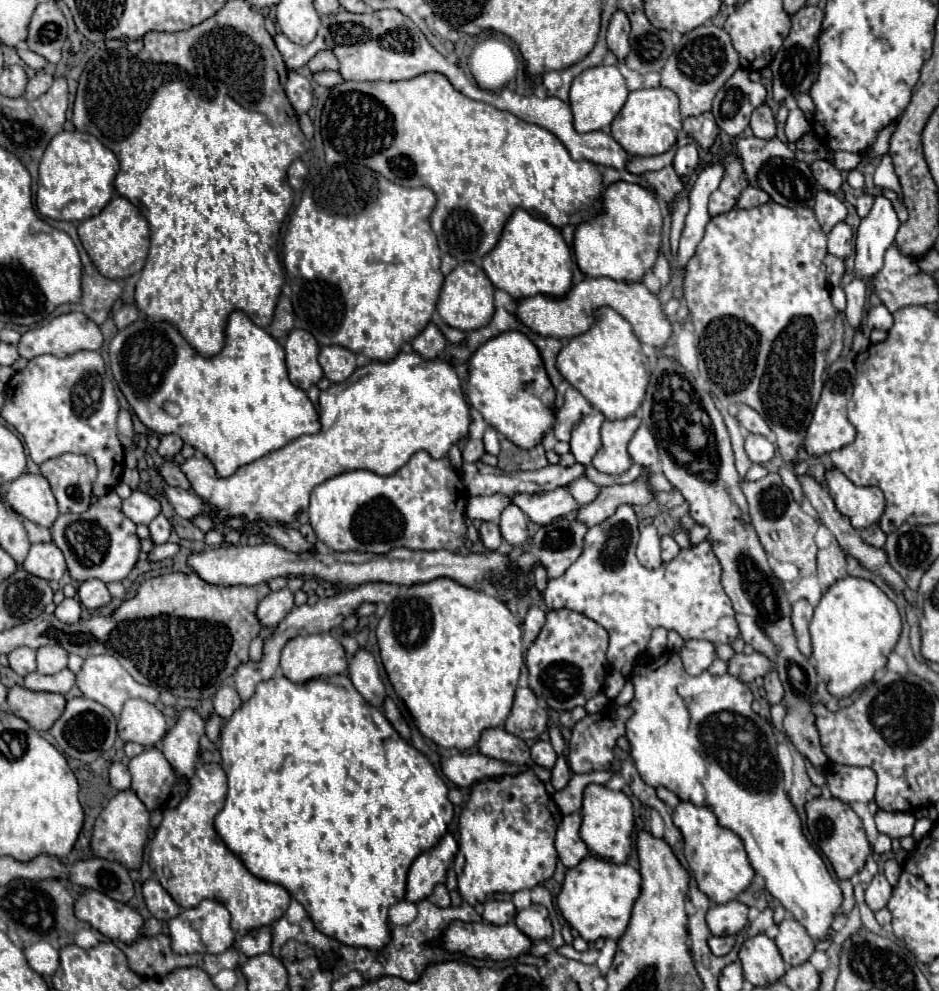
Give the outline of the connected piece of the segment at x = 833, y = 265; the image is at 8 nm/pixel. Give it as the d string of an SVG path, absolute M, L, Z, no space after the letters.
M827 254L825 258L825 266L827 266L827 278L829 278L829 284L833 288L841 286L841 278L845 274L845 262L833 254Z

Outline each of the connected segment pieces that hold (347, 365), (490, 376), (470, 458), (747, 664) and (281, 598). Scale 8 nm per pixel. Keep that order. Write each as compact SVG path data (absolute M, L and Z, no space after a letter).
M325 346L319 354L319 364L325 372L325 378L331 382L345 382L357 368L355 354L343 346Z
M503 332L501 336L485 342L469 360L469 382L467 382L467 398L469 404L483 414L487 424L491 424L497 432L509 438L519 448L531 450L541 444L547 430L555 424L555 388L551 386L543 360L537 352L537 346L521 332Z
M469 438L469 440L467 440L467 446L465 446L465 450L463 450L463 460L465 460L465 462L477 462L483 454L485 454L483 440L473 440L473 438Z
M759 652L735 654L729 660L729 674L745 684L753 682L757 676L765 676L767 672L771 672L771 662L767 656L761 656Z
M283 588L277 592L269 592L261 600L261 604L257 608L257 616L263 626L277 626L289 614L289 610L293 606L295 606L293 594L287 588Z

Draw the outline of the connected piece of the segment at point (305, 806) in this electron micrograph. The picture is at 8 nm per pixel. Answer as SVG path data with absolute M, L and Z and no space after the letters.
M337 674L329 678L315 678L303 684L295 684L281 678L271 678L257 684L255 694L241 704L227 720L221 730L221 766L229 780L229 792L225 798L223 810L215 818L215 830L227 844L227 848L243 860L243 864L253 872L257 878L281 884L287 892L303 904L311 920L335 940L349 944L349 946L363 946L363 948L383 948L389 942L389 922L387 910L391 904L401 902L405 898L405 884L407 872L411 862L425 850L433 848L447 830L447 824L453 818L453 804L447 798L447 784L437 774L435 766L423 756L411 742L399 736L399 732L389 724L385 714L379 708L371 708L363 696L353 688L347 674Z

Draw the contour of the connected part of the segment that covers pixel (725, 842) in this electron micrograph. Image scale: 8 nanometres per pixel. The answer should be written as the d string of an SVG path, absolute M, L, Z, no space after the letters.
M681 802L673 810L673 822L683 834L683 840L685 840L683 852L689 868L693 870L699 890L707 894L709 900L715 904L725 904L737 898L737 894L741 894L755 876L747 860L747 852L743 848L741 838L733 830L723 828L717 822L717 816L709 808L699 808L691 802Z

